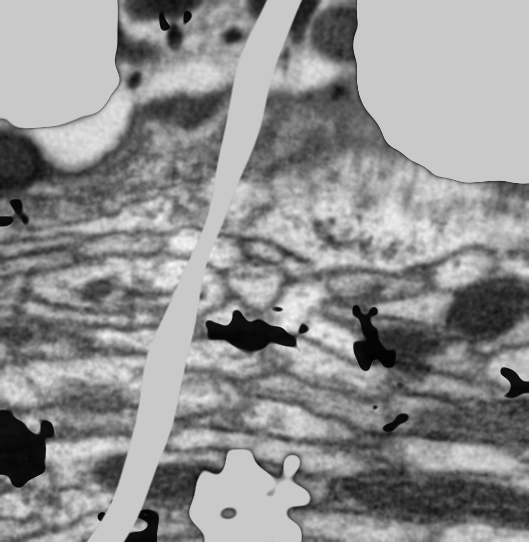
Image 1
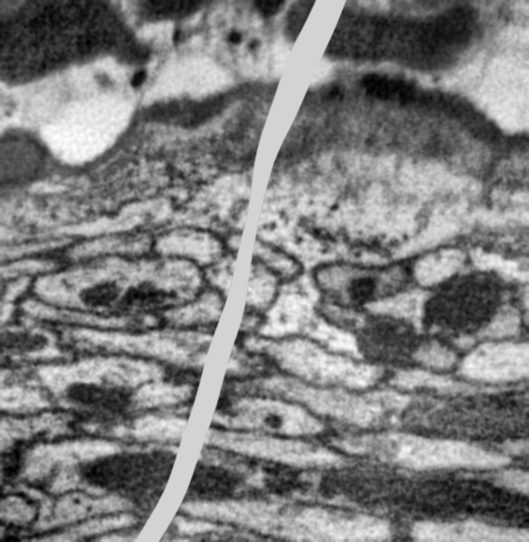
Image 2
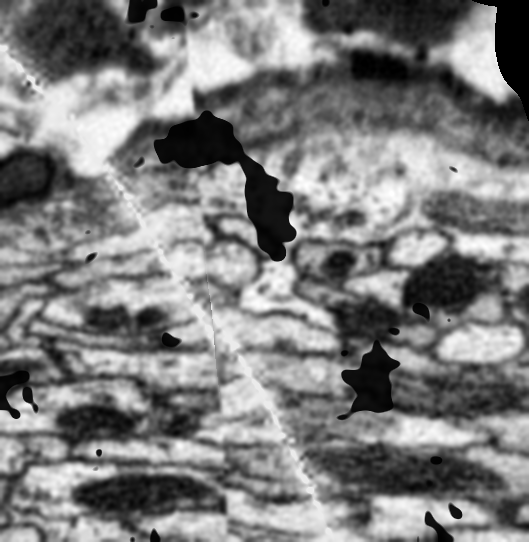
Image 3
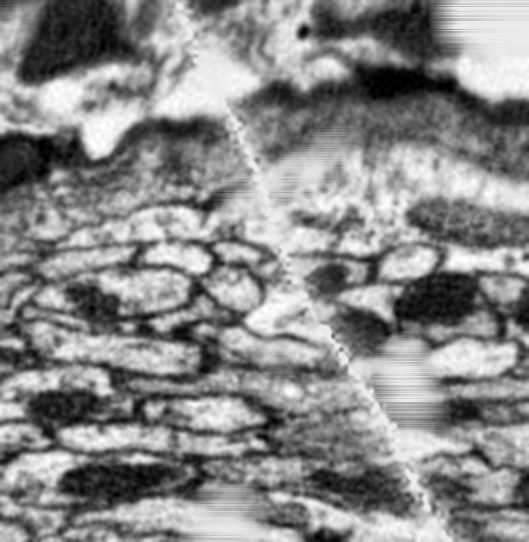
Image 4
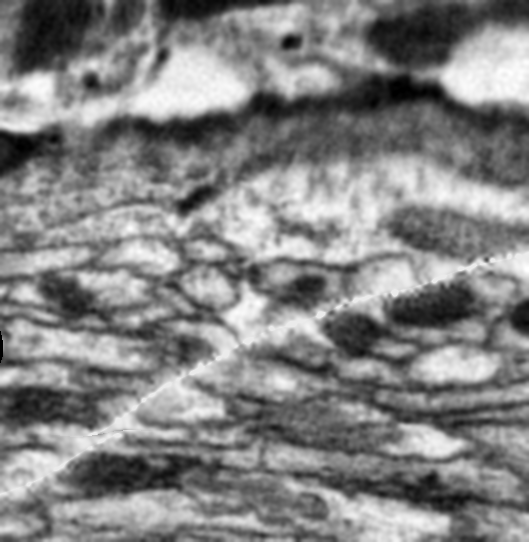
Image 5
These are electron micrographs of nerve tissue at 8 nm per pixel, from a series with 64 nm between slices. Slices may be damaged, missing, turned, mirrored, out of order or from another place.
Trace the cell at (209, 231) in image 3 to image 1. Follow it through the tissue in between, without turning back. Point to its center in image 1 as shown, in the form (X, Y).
(223, 252)

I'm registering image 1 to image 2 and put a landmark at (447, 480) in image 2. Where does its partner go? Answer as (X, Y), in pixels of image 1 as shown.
(453, 483)

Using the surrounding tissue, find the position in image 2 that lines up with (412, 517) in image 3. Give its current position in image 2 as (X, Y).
(424, 539)

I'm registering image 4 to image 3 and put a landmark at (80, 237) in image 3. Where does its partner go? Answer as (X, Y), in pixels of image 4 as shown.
(78, 224)

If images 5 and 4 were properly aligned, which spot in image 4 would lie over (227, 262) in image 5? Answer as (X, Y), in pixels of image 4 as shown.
(249, 265)

